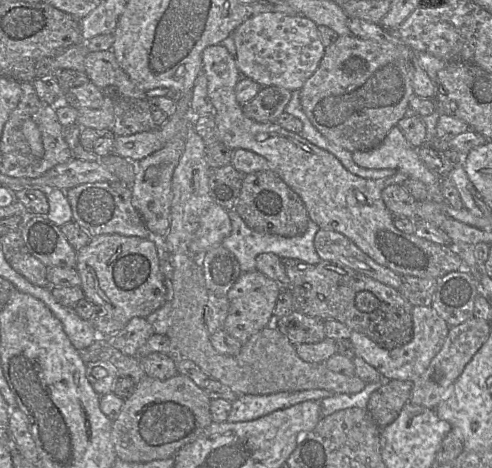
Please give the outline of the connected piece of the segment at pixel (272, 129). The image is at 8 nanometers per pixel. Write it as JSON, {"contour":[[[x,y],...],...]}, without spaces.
{"contour":[[[222,44],[206,47],[202,52],[202,72],[208,80],[208,95],[214,106],[214,117],[219,132],[219,142],[231,150],[244,149],[265,158],[270,169],[302,200],[308,217],[320,229],[335,231],[350,239],[359,249],[379,265],[387,267],[400,276],[440,279],[444,275],[464,270],[462,259],[454,248],[435,244],[415,234],[407,234],[394,226],[394,217],[382,199],[380,181],[358,177],[347,171],[339,160],[300,134],[287,131],[277,123],[256,122],[243,113],[242,105],[237,101],[235,86],[242,74],[237,68],[235,57]]]}

